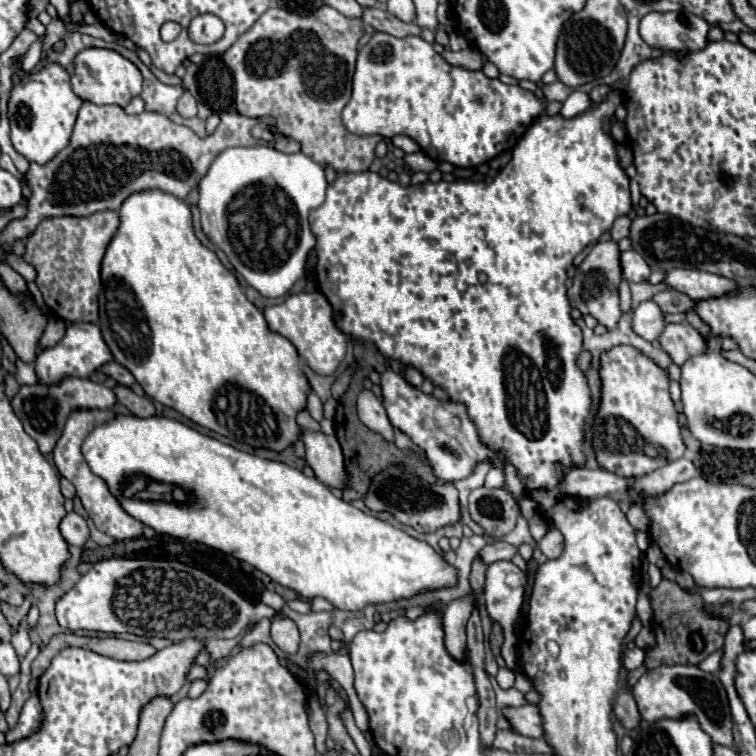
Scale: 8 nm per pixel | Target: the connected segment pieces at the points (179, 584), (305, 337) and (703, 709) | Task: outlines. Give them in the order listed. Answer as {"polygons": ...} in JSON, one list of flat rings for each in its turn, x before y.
{"polygons":[[[109,558,93,564,89,572,83,574,79,584,69,590,57,602,57,620,67,630,101,630,107,634,137,634,137,636,155,636,155,638,169,638,173,642,181,642,185,638,195,640,209,640,221,638,231,640,245,632,249,626,257,624,261,618,271,618,275,614,273,608,251,602,225,582,213,578,211,574,187,566,177,560,147,560,147,558]],[[299,292,287,296,285,302,269,306,263,310,267,326,271,332,285,336,299,352,299,356,309,364,309,368,317,374,333,374,347,350,347,334,343,334,337,326,337,314,323,292]],[[659,666,641,676,641,680,633,686,633,696,643,720,657,722,663,718,679,720,685,716,695,716,701,730,709,734,715,744,733,746,731,706,717,672,703,672,699,666]]]}

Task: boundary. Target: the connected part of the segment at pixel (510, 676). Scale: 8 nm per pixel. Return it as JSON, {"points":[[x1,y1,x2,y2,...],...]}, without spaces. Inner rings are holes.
{"points":[[499,668,499,674,495,678,503,690,509,690,515,684,515,674,509,668]]}

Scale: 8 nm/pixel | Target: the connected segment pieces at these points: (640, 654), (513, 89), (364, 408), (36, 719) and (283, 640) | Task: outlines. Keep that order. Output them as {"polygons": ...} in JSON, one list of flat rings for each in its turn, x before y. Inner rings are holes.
{"polygons":[[[633,648,633,650,627,650,627,652,625,652,623,666,625,666,627,670,635,670,635,668,639,668,639,666,643,664,643,660,645,660,645,652,643,652,641,648]],[[375,32,369,44,359,50,357,70,353,76,353,96,343,108,343,124,351,134,357,136,379,134,383,138,393,138,397,134,405,134,413,138,437,164,443,160,456,167,473,168,493,160,505,150,511,150,523,132,533,124,533,120,543,112,543,108,543,102,537,100,533,92,523,90,517,84,503,84,501,80,487,78,483,72,449,66,433,50,433,46,419,36,395,38,387,36,385,32],[379,46,389,46,391,52,385,56,385,60,369,60,369,48]],[[363,390,359,394,359,398,357,398,357,414,359,414,361,422,367,428,383,434,387,440,393,442,393,426,391,426,391,422,387,418,387,412,385,412,383,404,379,402,379,398,371,390]],[[31,694,29,700,25,702,23,710,21,710,21,718,19,718,19,724,17,728,9,730,7,732,7,742,15,742,15,740,21,740,25,736,29,736,31,732,35,732,41,724,41,704,39,704,39,698,37,694]],[[277,612,277,616,271,620,271,638,283,652,289,652,289,654,297,652,297,646,299,646,297,624,283,612]]]}

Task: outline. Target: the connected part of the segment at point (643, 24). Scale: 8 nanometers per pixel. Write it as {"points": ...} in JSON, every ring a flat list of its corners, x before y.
{"points":[[649,12,639,22,641,38,663,50,695,50,707,44,709,24,691,12]]}

